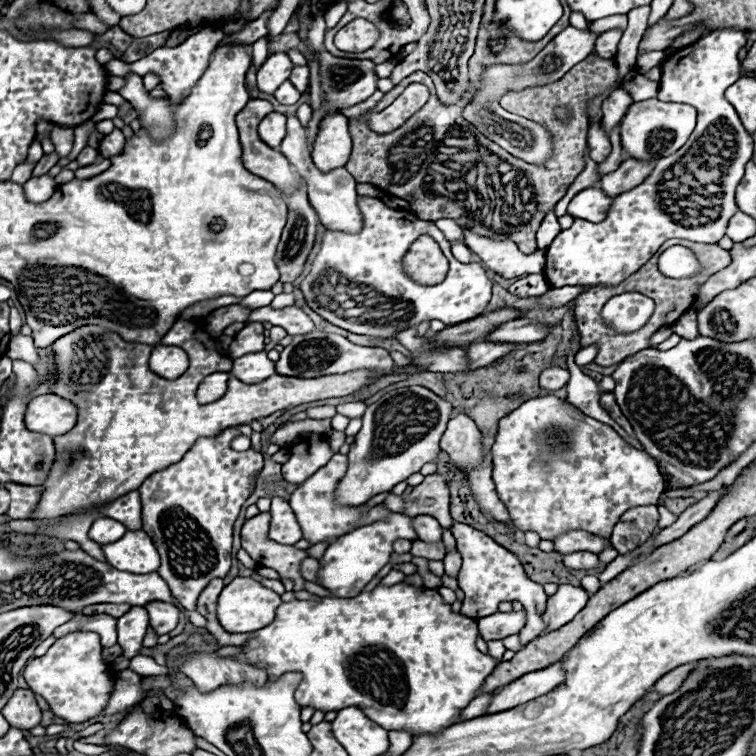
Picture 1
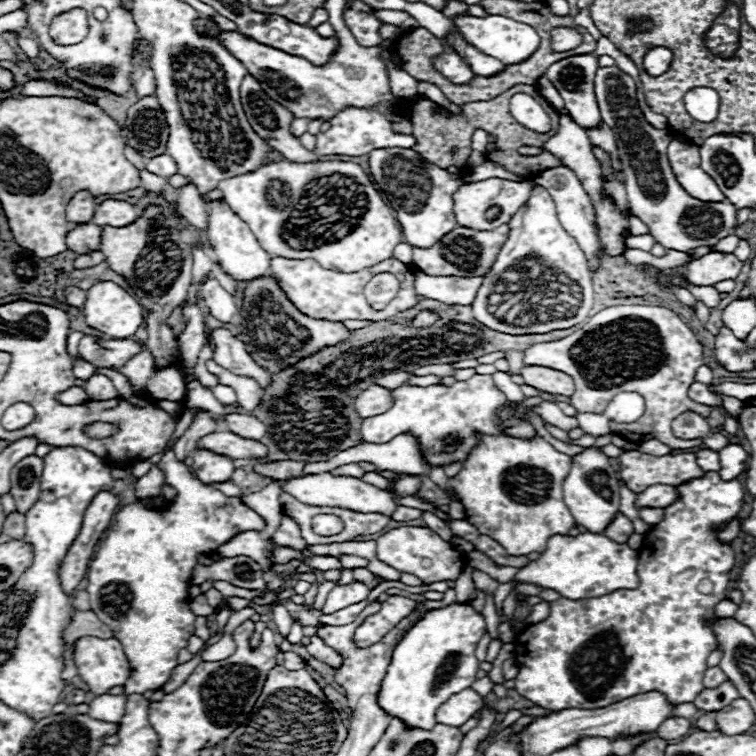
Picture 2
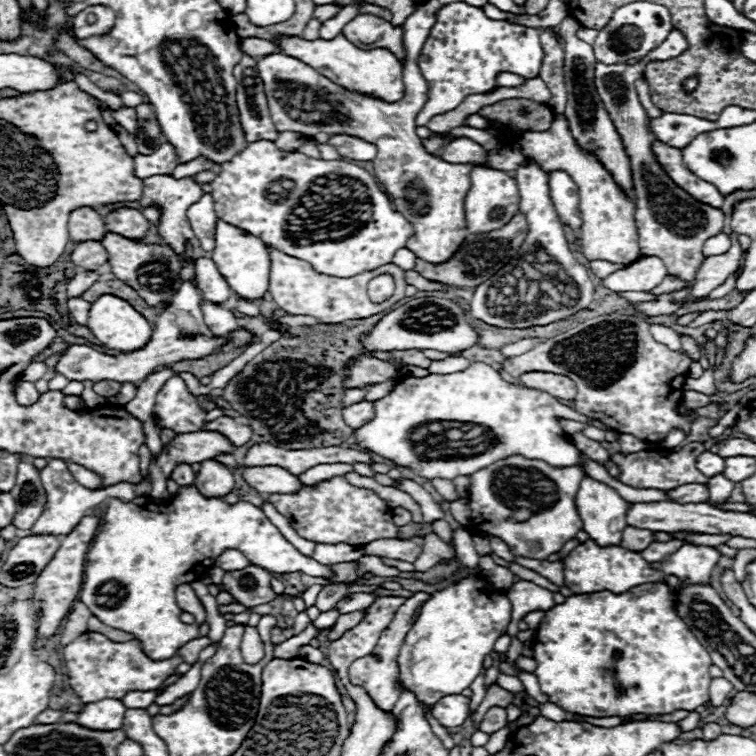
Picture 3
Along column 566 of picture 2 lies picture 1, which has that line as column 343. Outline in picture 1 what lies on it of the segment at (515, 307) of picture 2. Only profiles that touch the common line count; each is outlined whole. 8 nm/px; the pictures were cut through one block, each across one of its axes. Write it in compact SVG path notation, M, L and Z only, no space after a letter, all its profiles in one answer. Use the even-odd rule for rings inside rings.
M358 196L358 206L364 214L362 232L342 234L326 230L320 252L312 262L312 270L300 284L300 290L314 312L354 334L382 338L392 338L398 330L404 330L406 326L418 326L424 320L442 320L446 326L454 326L486 312L492 280L486 276L484 268L478 262L458 262L450 252L450 244L434 226L434 222L418 220L406 210L390 210L378 198ZM422 234L430 234L440 244L444 256L450 260L448 278L430 288L412 282L400 268L400 258L406 254L408 246ZM340 294L348 294L356 302L356 308L340 308L342 304L336 306L334 298L338 298ZM352 316L356 320L362 320L356 324L348 324L348 318Z

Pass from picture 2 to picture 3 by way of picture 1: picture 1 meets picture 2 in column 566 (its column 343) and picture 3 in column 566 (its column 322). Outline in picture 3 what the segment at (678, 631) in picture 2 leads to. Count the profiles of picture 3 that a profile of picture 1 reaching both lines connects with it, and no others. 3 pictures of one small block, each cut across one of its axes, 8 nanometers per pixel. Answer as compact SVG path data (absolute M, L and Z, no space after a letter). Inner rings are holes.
M666 582L658 584L642 584L636 586L628 592L614 594L614 592L594 592L594 594L576 594L566 598L562 604L552 606L550 610L544 612L544 620L536 628L534 640L532 640L532 652L536 660L536 678L540 684L540 690L566 712L572 714L582 714L582 716L594 716L594 718L606 718L606 716L630 716L630 714L670 714L674 710L688 710L692 712L694 708L702 706L708 700L708 686L710 686L710 674L708 668L712 664L708 650L696 640L696 636L690 632L686 622L678 616L676 612L676 594L668 588Z

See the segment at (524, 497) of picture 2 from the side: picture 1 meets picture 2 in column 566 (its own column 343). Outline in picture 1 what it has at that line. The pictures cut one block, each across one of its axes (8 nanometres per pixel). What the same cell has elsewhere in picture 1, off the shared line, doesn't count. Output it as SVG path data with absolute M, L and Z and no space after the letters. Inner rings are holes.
M334 454L330 458L330 462L326 466L322 466L316 474L312 474L312 478L308 478L302 486L296 488L296 492L290 496L290 506L298 518L298 524L302 528L302 534L306 540L310 540L312 544L318 544L318 542L334 542L338 536L342 536L352 524L358 524L358 526L364 526L364 524L370 524L370 522L376 522L378 518L386 518L386 514L390 514L382 504L370 508L364 516L360 516L360 510L362 506L358 508L342 508L334 502L334 490L340 482L340 478L344 476L346 472L346 466L348 466L348 456L344 454Z

